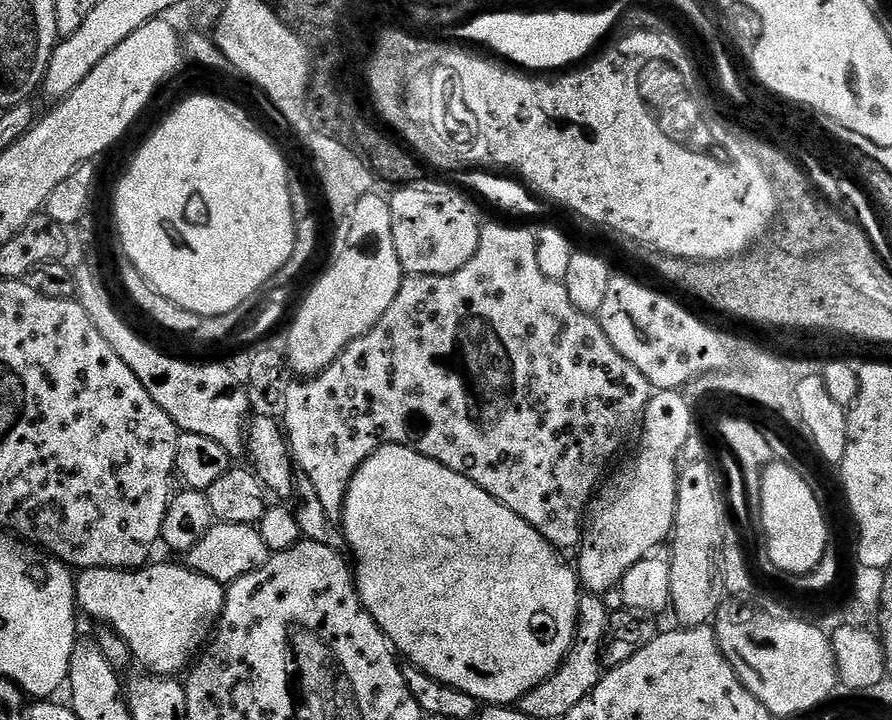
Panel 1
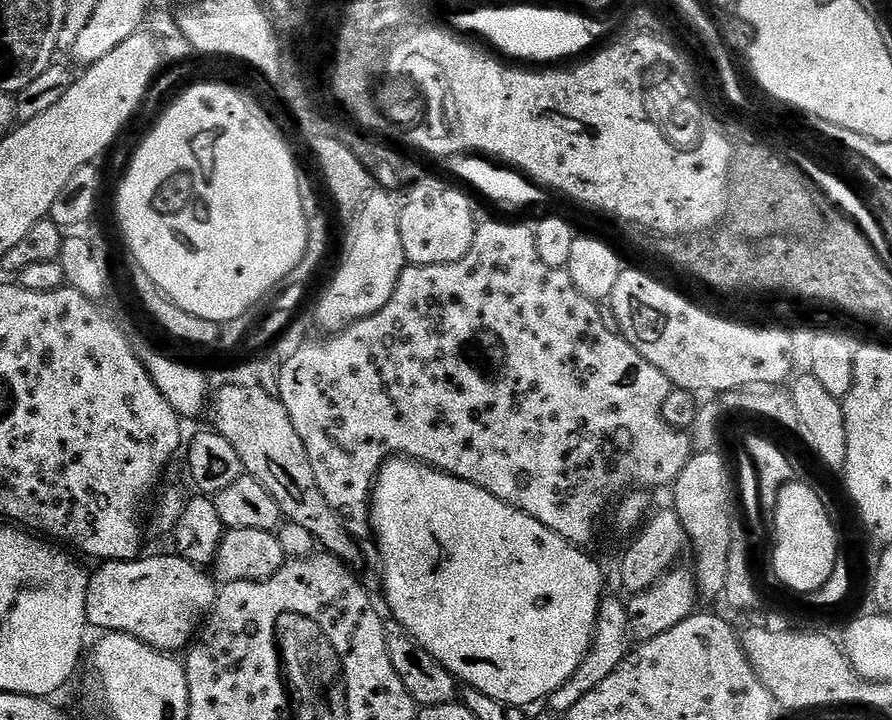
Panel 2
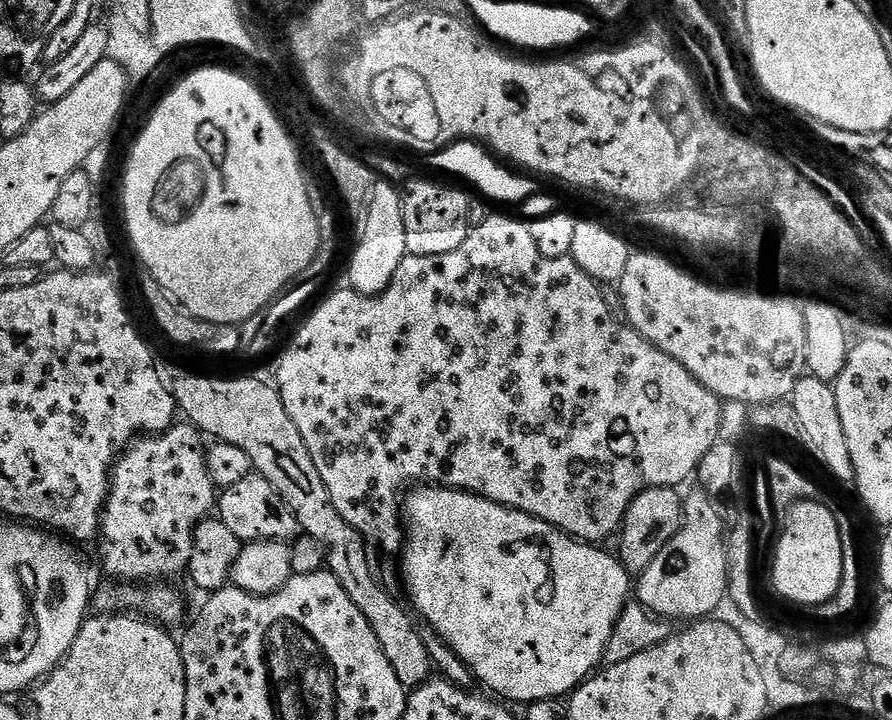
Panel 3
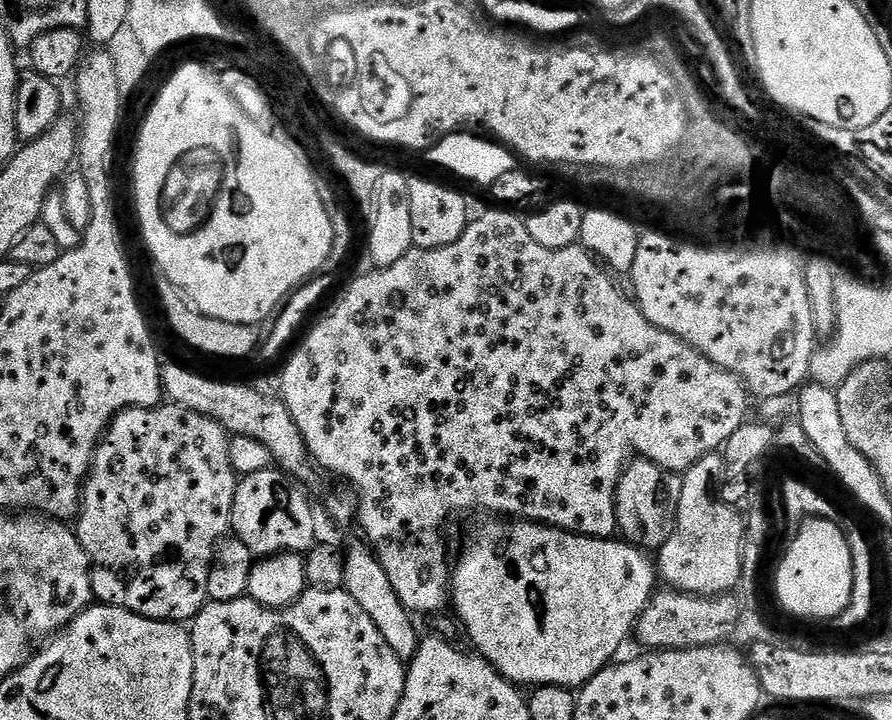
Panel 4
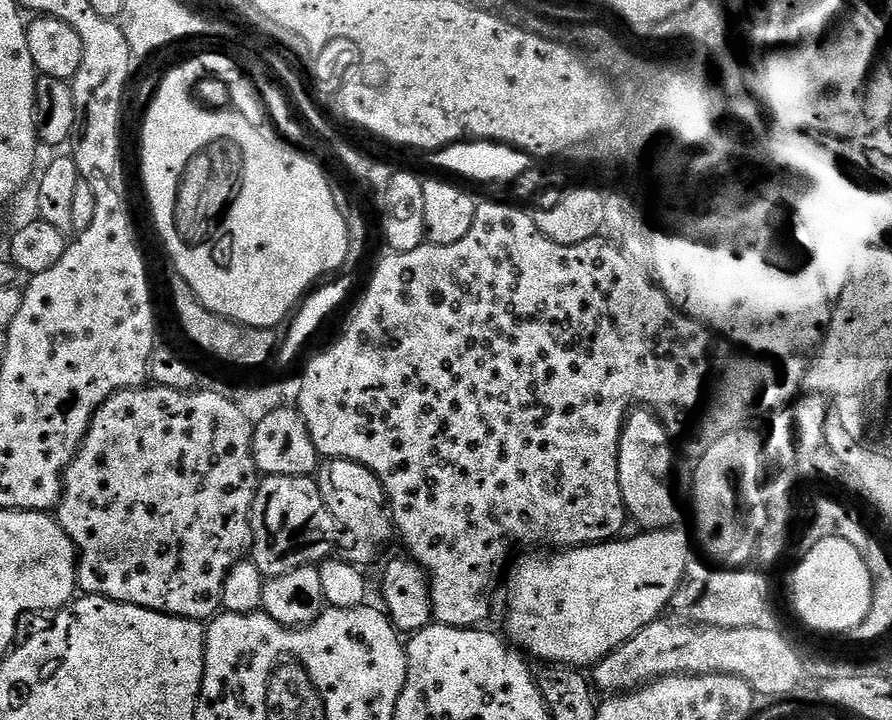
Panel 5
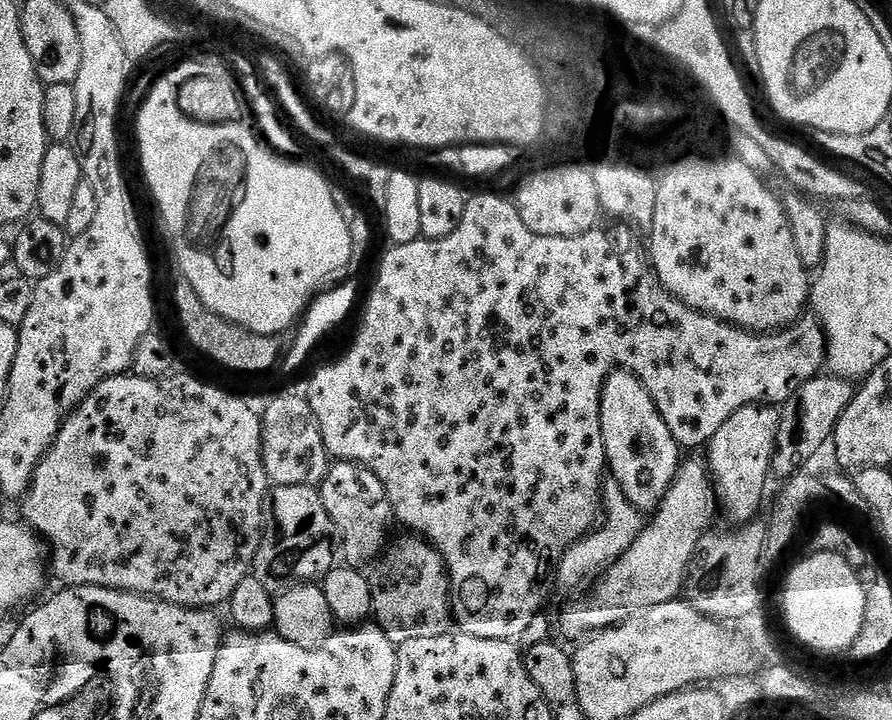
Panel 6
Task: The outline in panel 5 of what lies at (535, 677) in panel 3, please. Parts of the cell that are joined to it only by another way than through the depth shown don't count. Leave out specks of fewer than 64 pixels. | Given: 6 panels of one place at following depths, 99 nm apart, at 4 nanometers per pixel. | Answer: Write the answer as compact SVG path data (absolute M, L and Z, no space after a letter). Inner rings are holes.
M673 526L663 530L644 530L636 534L640 536L632 536L629 540L612 538L602 544L584 544L581 548L566 548L544 554L548 556L524 554L508 572L507 639L533 661L544 660L540 662L548 666L591 669L618 646L634 638L638 630L661 619L669 607L673 593L684 583L690 567L690 536L682 529Z

